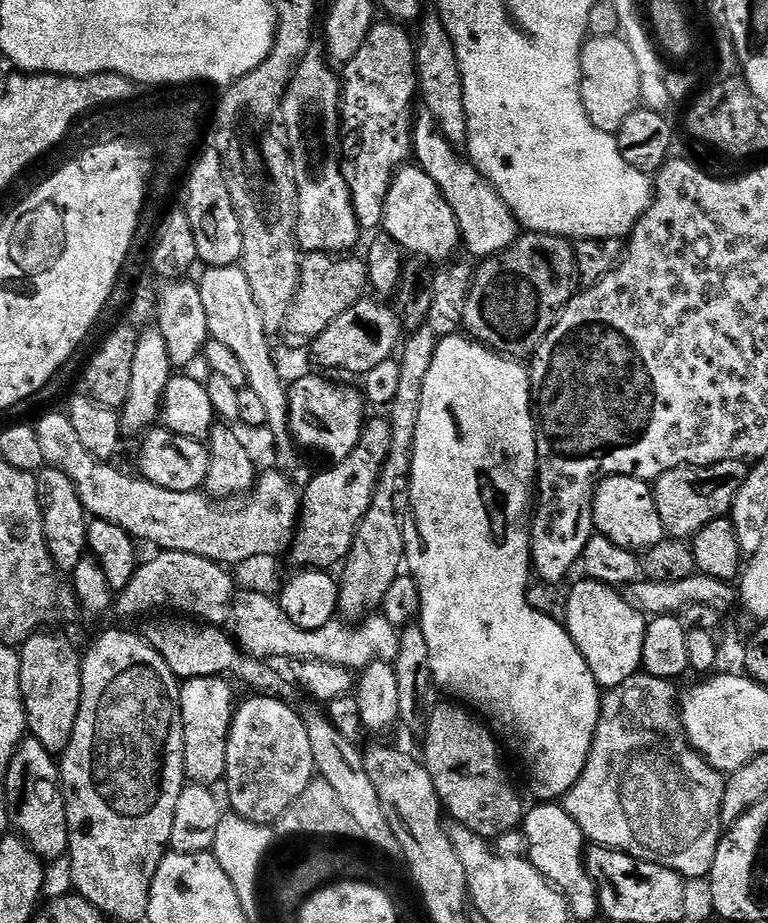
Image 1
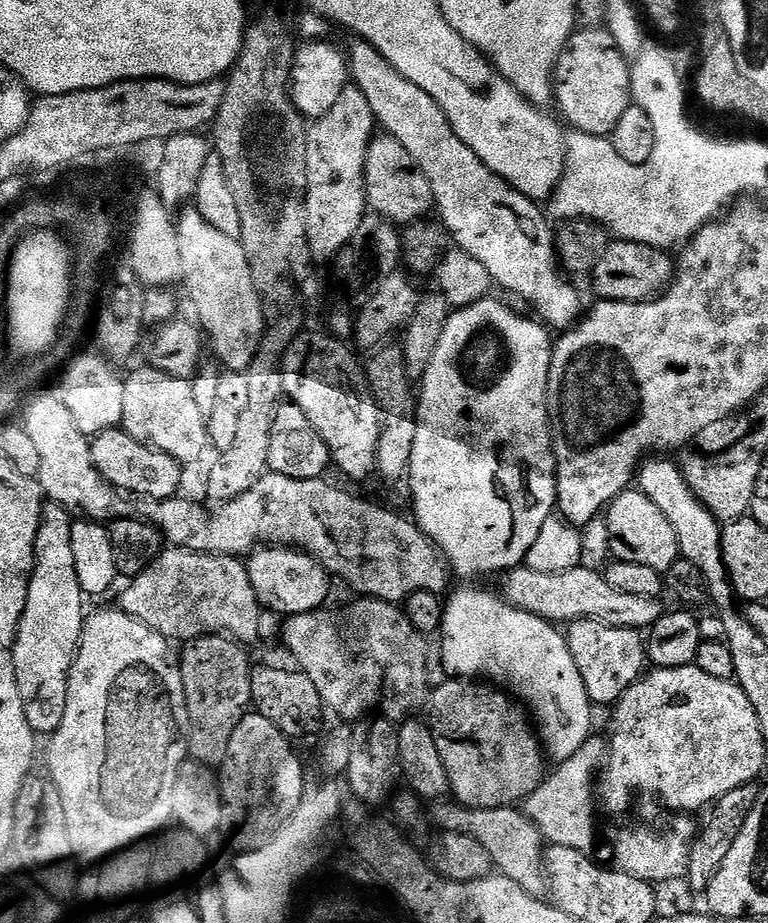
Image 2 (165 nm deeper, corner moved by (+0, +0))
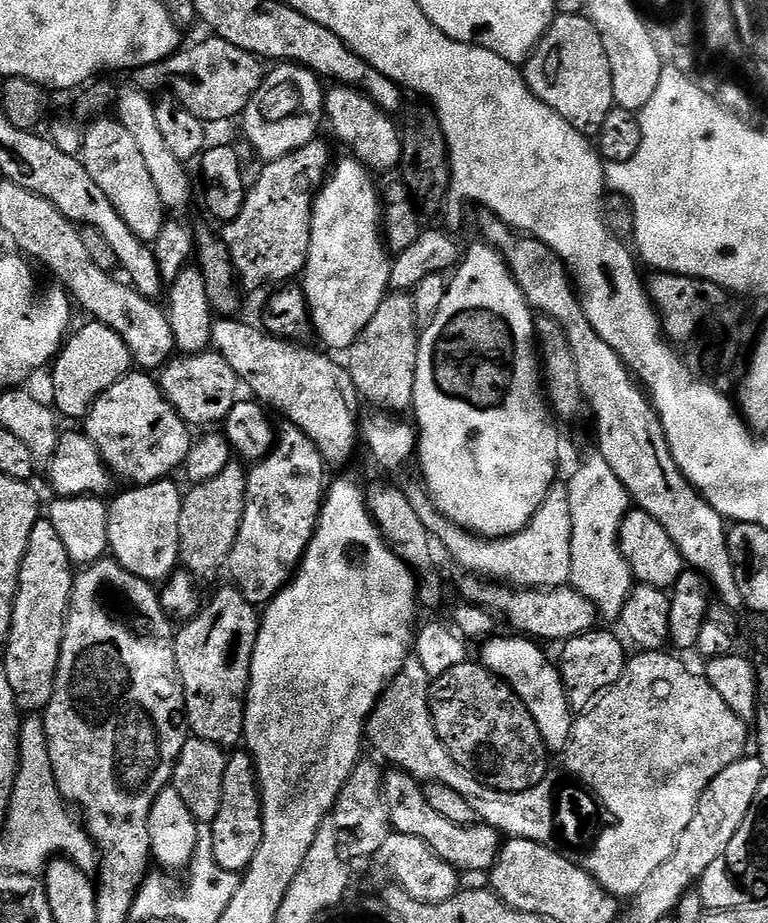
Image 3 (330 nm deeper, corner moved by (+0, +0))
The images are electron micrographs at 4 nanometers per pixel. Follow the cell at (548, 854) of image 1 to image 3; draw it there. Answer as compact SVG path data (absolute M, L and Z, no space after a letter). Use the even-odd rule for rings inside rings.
M392 770L392 773L389 771L385 775L384 801L390 810L390 822L395 831L411 834L413 838L422 838L422 842L426 842L426 846L430 846L440 858L450 862L461 874L467 874L467 872L491 873L502 847L501 833L497 832L495 828L491 828L489 824L483 822L477 822L468 828L454 826L454 822L442 818L442 814L436 813L430 807L430 802L426 802L424 784L408 772Z

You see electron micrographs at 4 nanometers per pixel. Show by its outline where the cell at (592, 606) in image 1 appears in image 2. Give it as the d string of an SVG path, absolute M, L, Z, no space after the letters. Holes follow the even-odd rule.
M574 620L567 625L566 639L568 649L574 658L574 666L578 666L578 674L582 674L582 682L586 686L586 694L593 705L615 705L616 701L626 694L631 684L635 684L646 672L646 644L641 633L634 628L619 628L604 624L600 620Z

